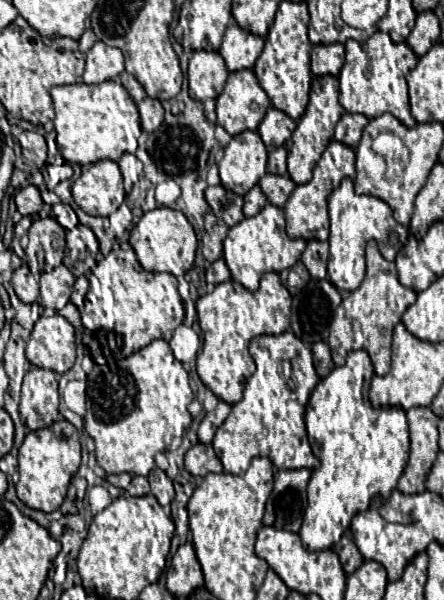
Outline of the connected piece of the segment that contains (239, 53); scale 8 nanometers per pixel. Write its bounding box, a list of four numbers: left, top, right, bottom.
[218,25,264,71]

